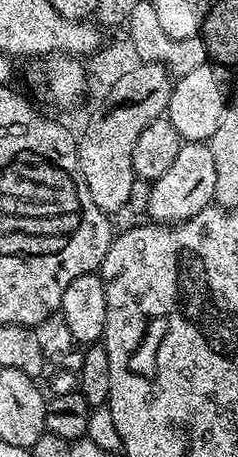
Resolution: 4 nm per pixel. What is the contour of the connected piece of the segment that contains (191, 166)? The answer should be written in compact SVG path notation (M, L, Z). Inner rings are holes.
M183 143L180 154L176 154L169 170L160 174L158 180L153 181L151 194L145 215L151 221L161 222L167 226L184 220L191 220L200 210L214 204L216 190L216 158L212 158L209 143Z

